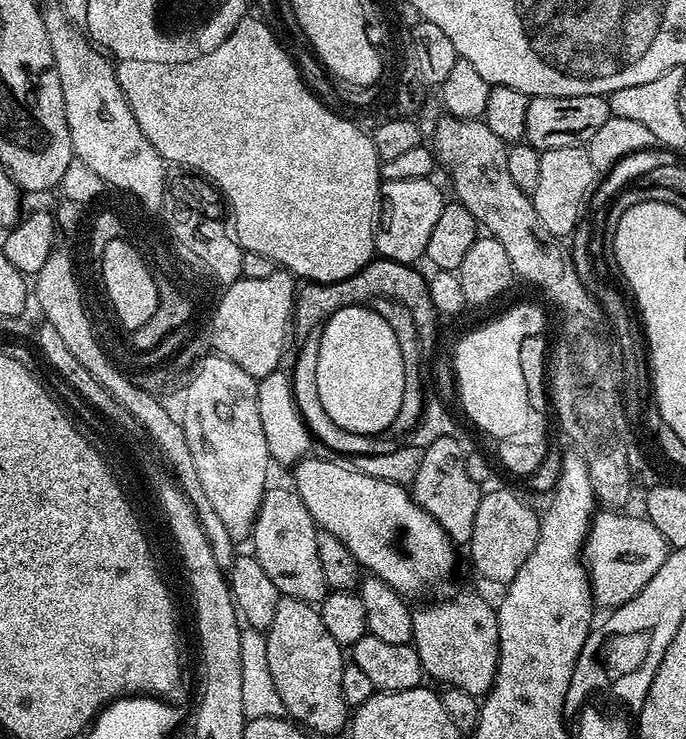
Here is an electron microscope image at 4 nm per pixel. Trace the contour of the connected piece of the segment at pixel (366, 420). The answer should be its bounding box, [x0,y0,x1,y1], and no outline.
[318,304,404,437]

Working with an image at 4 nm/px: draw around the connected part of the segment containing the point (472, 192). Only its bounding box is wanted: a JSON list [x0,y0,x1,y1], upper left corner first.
[430,114,602,316]

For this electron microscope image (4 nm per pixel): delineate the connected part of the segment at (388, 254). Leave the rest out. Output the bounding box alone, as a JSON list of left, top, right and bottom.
[376,179,445,264]

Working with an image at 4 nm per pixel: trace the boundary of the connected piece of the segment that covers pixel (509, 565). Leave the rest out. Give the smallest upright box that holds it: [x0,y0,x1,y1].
[466,488,540,586]

